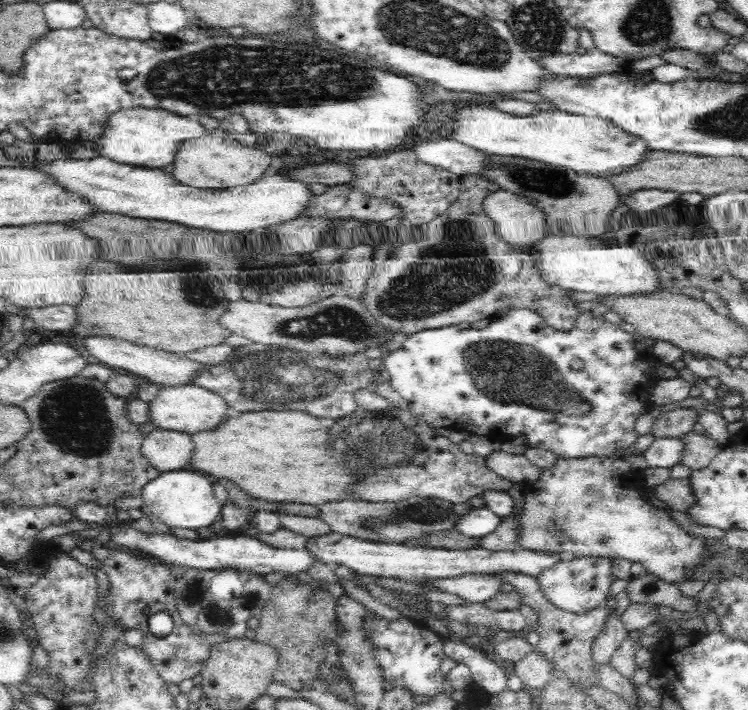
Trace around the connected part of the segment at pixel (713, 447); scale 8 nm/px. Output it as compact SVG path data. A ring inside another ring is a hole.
M690 431L680 438L683 444L679 463L687 466L692 471L708 466L721 448L705 433Z

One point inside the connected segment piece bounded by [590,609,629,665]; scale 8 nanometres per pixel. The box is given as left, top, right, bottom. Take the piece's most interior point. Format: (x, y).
(613, 633)

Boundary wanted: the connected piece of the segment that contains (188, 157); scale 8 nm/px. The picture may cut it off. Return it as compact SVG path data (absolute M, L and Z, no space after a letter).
M202 138L184 141L172 163L171 175L186 186L201 189L227 189L247 185L263 177L271 157L262 148L248 146L226 138Z

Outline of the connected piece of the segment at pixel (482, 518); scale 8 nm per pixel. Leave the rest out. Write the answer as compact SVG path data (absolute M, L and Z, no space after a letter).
M487 507L470 509L462 515L454 524L453 529L462 536L468 538L482 538L490 534L502 522L502 517L494 514Z

